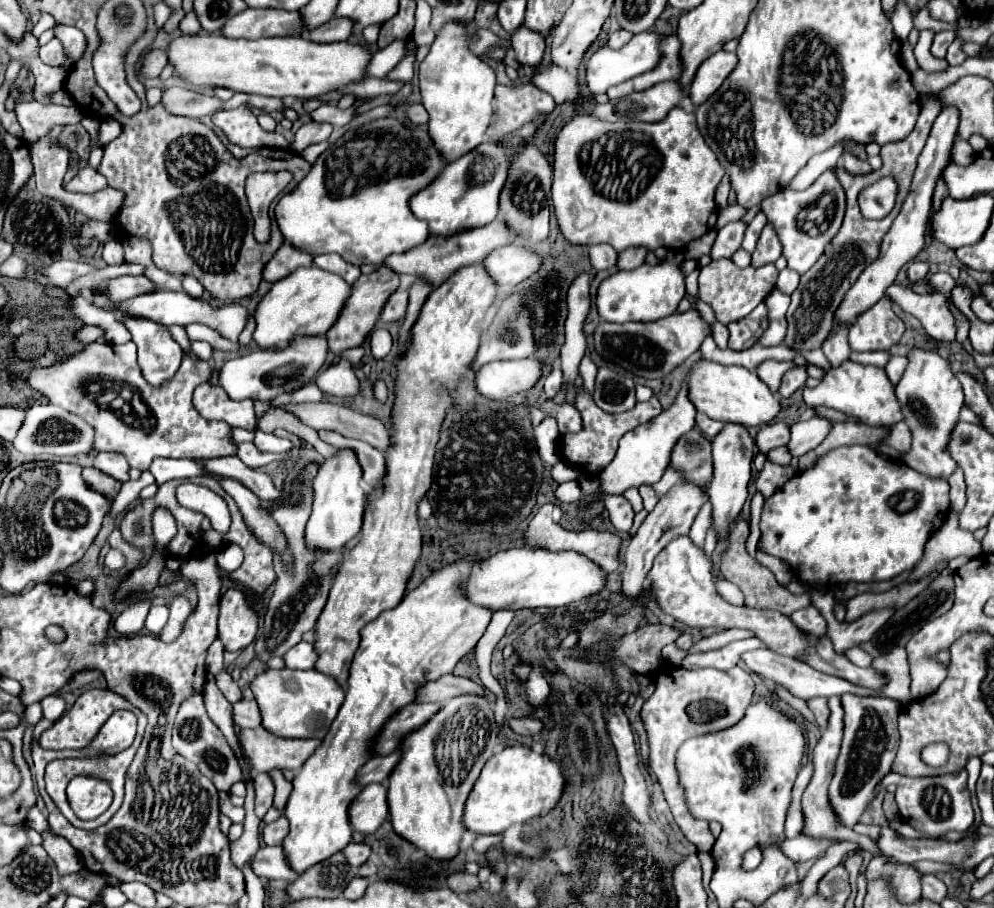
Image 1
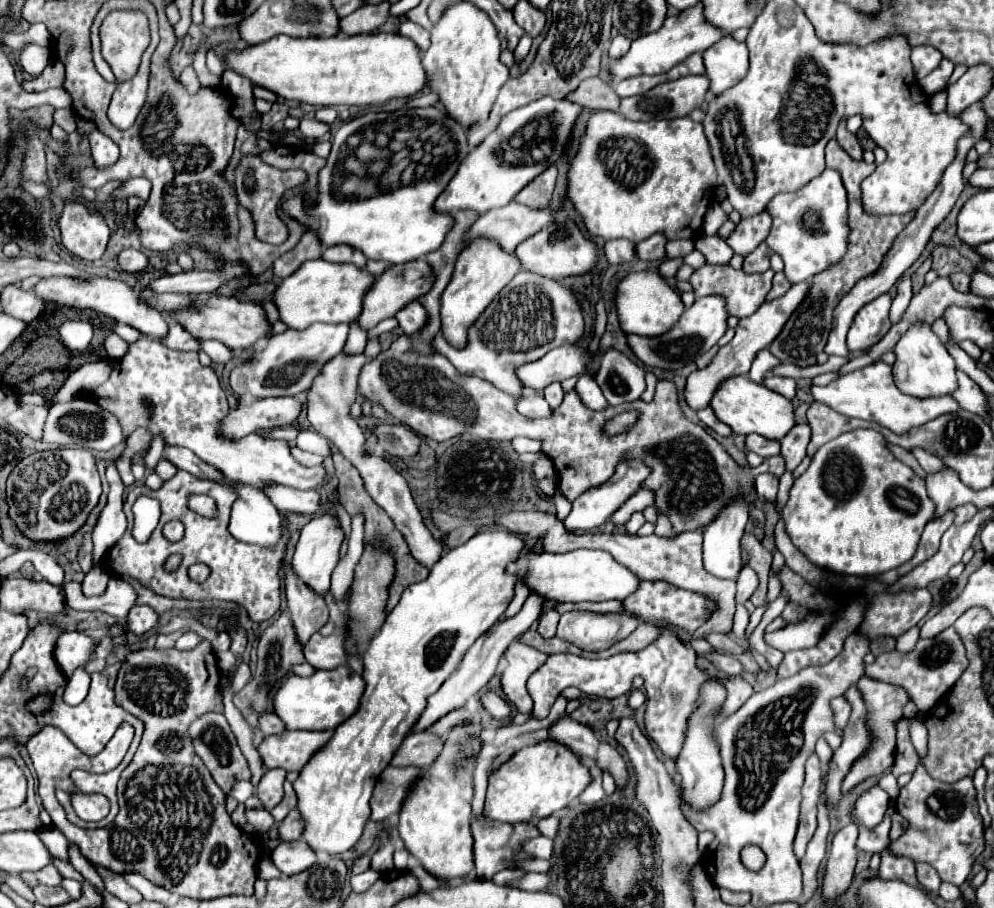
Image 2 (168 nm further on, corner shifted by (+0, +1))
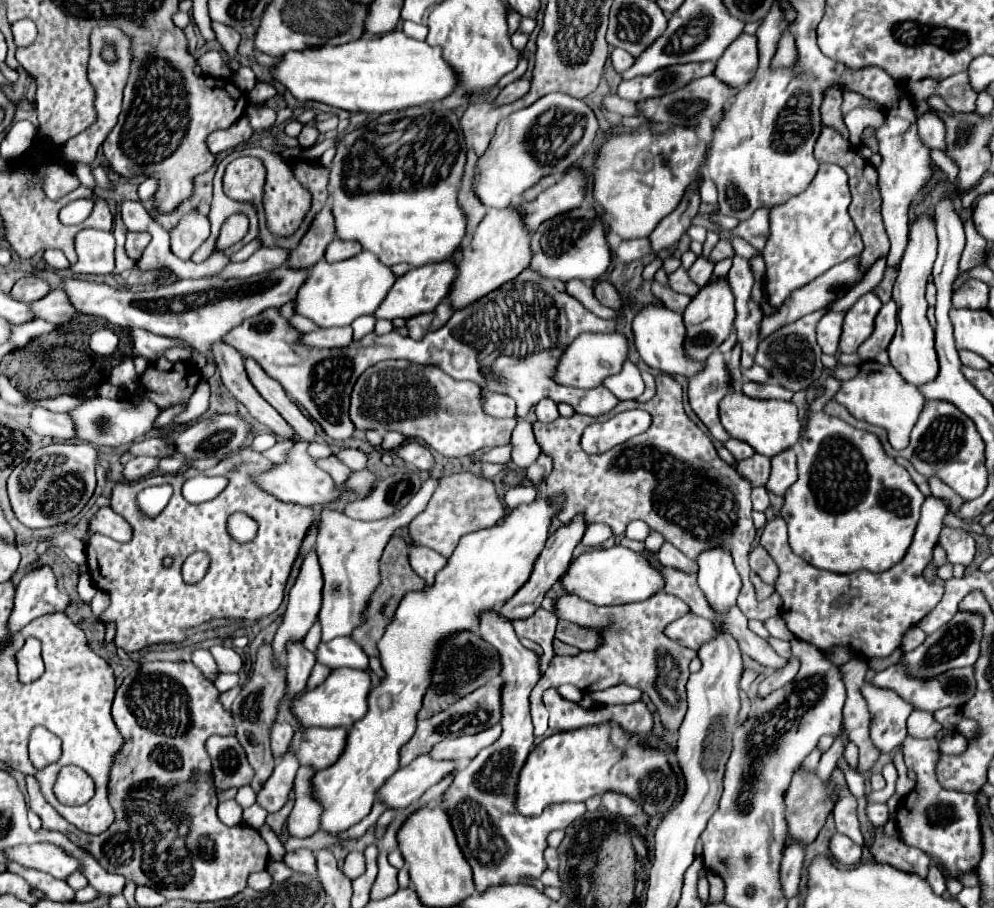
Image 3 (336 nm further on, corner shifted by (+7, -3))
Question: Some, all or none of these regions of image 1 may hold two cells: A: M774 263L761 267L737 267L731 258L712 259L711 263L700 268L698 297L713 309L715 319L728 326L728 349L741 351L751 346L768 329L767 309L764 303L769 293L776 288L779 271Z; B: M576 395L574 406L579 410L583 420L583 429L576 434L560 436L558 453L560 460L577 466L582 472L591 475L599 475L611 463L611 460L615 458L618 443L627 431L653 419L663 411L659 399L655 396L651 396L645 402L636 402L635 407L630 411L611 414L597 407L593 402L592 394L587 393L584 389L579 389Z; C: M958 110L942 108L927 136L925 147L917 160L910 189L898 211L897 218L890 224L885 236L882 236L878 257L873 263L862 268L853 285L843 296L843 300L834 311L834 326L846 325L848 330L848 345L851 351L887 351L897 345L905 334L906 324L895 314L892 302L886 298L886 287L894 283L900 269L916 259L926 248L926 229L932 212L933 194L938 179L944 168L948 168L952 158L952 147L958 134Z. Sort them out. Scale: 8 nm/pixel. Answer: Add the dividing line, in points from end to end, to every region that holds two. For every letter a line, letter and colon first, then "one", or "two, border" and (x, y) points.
A: two, border (763, 302), (759, 302), (747, 314), (728, 326)
B: one
C: two, border (884, 296), (865, 310), (847, 327)

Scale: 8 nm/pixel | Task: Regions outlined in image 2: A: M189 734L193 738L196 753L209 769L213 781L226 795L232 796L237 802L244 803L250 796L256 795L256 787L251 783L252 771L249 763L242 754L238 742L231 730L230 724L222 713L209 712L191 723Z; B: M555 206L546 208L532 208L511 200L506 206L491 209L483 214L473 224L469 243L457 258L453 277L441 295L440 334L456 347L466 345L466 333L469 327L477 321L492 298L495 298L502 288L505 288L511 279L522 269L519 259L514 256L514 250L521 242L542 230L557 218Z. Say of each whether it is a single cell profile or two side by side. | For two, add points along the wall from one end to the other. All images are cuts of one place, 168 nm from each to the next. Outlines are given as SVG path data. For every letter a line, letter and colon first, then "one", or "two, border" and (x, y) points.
A: two, border (249, 781), (237, 781), (229, 791), (230, 794)
B: two, border (469, 240), (478, 235), (487, 235), (494, 238), (504, 249), (513, 253)

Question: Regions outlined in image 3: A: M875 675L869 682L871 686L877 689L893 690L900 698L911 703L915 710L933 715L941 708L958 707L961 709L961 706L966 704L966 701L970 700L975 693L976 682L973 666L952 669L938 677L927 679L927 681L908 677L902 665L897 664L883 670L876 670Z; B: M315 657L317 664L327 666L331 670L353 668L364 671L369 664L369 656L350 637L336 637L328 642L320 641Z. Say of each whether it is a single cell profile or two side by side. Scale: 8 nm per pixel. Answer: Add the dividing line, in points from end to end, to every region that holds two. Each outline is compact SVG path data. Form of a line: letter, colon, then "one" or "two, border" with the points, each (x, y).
A: one
B: one

